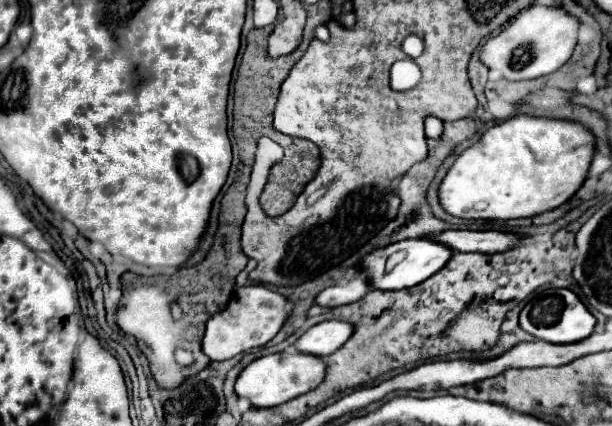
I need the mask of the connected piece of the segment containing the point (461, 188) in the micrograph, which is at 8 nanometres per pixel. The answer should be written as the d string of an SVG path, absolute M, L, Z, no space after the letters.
M516 115L464 149L438 187L440 207L460 219L508 221L534 217L566 203L584 183L594 139L580 123Z

